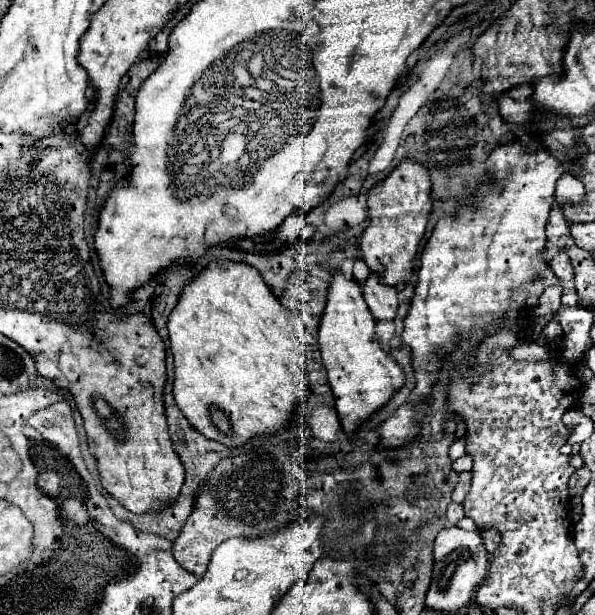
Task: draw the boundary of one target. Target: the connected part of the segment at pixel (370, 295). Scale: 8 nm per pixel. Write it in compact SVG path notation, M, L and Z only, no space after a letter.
M370 274L370 278L364 284L364 300L374 320L394 320L396 318L396 312L398 312L396 288L380 284L376 274Z

